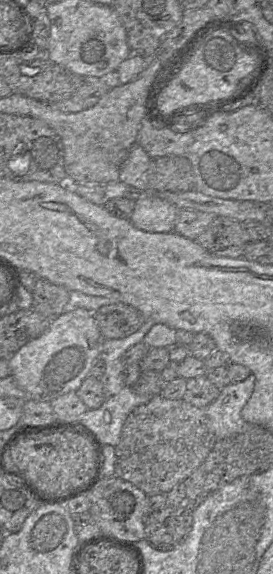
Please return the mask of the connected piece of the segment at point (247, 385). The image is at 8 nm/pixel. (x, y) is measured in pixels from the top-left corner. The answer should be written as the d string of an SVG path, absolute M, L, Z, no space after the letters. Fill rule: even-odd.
M251 373L245 380L223 387L219 396L205 408L209 427L217 441L245 432L253 425L242 418L241 411L254 386L255 376Z

